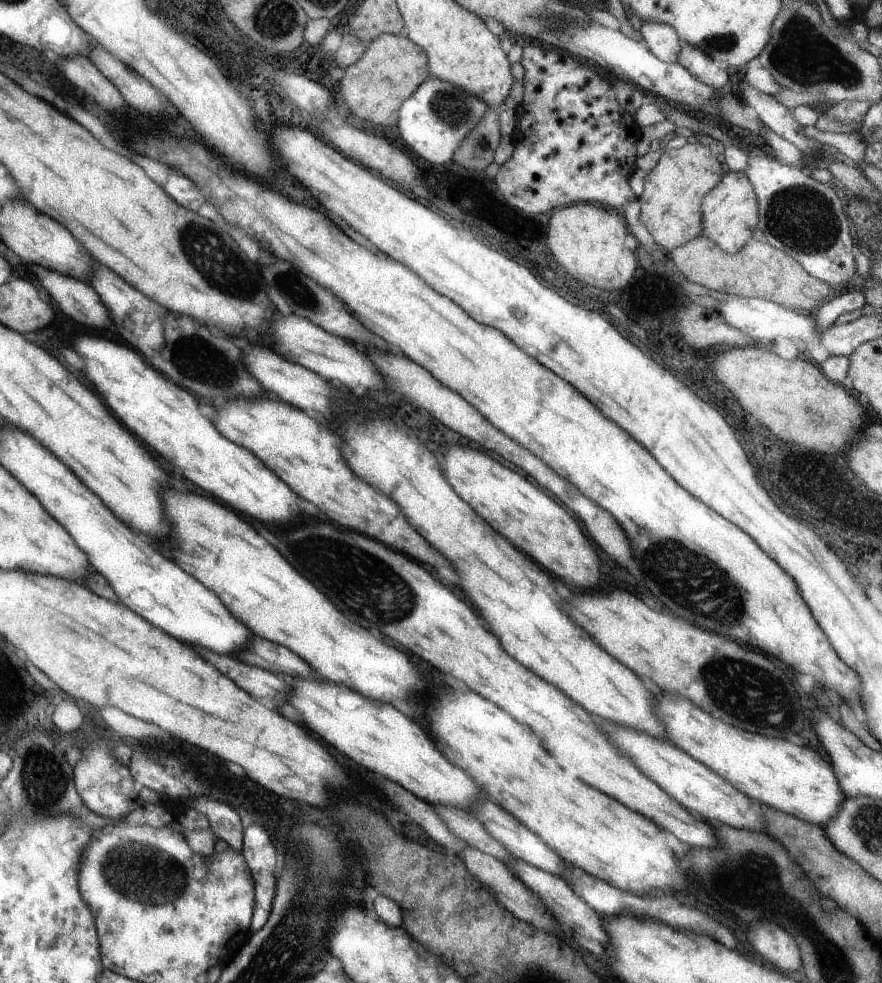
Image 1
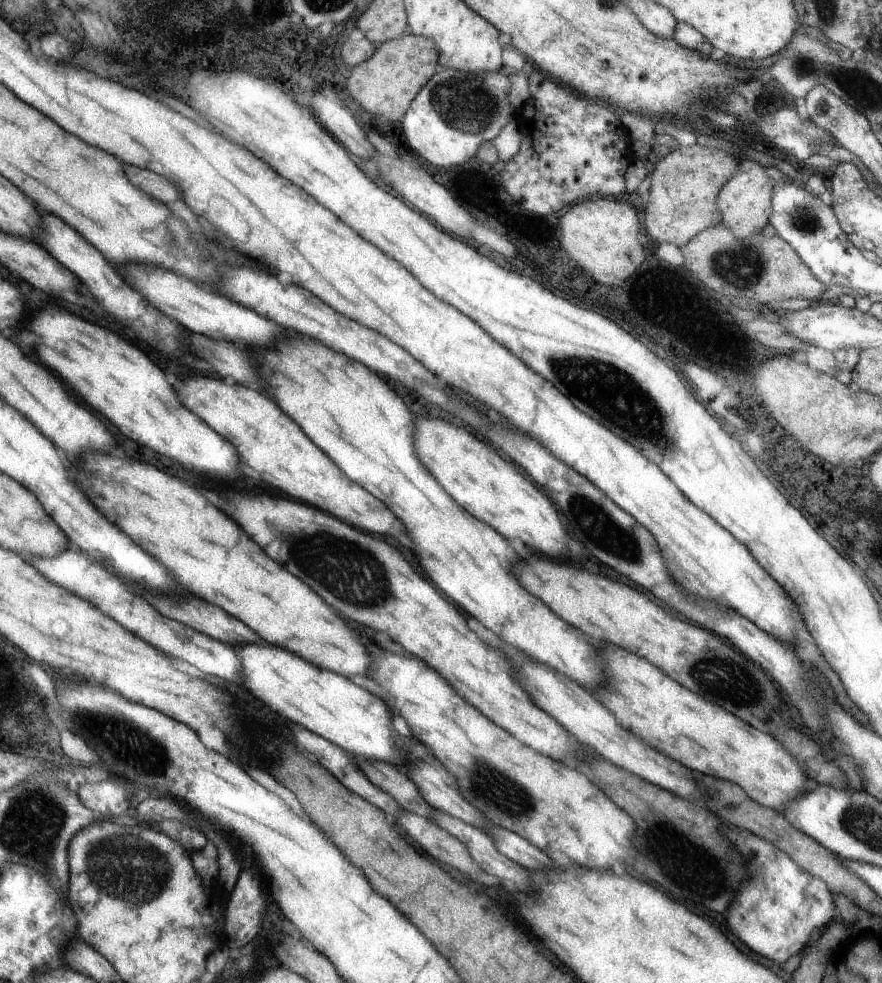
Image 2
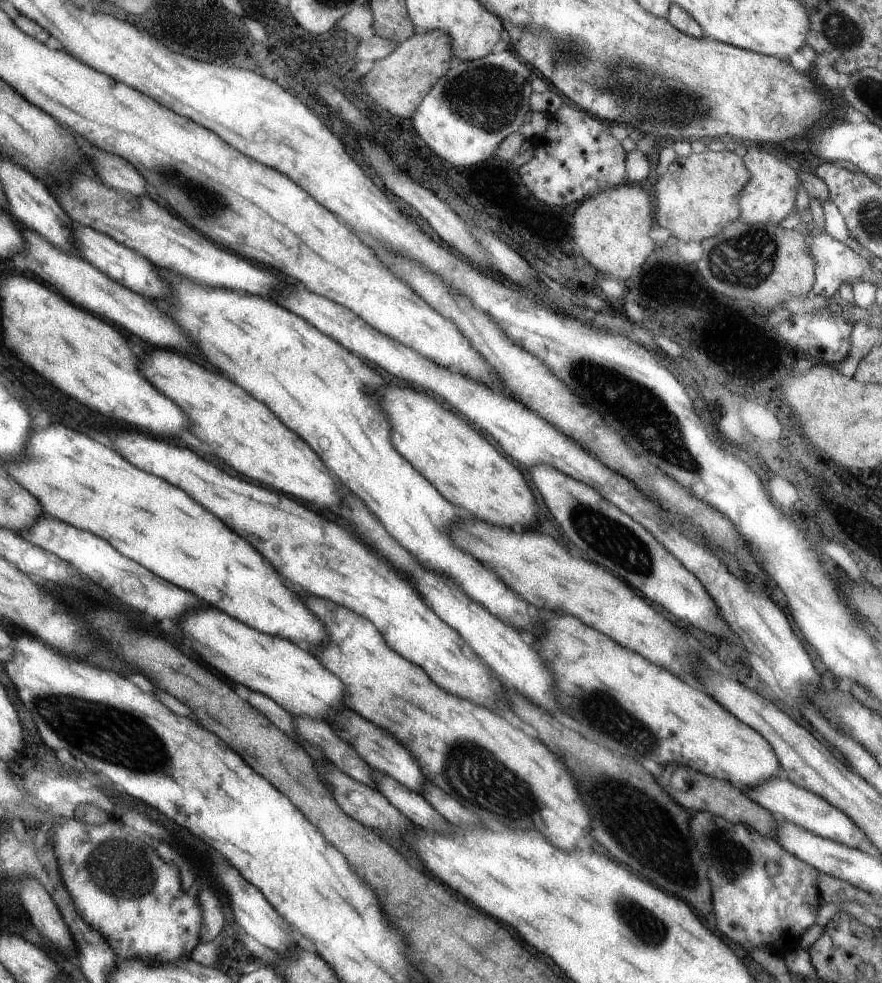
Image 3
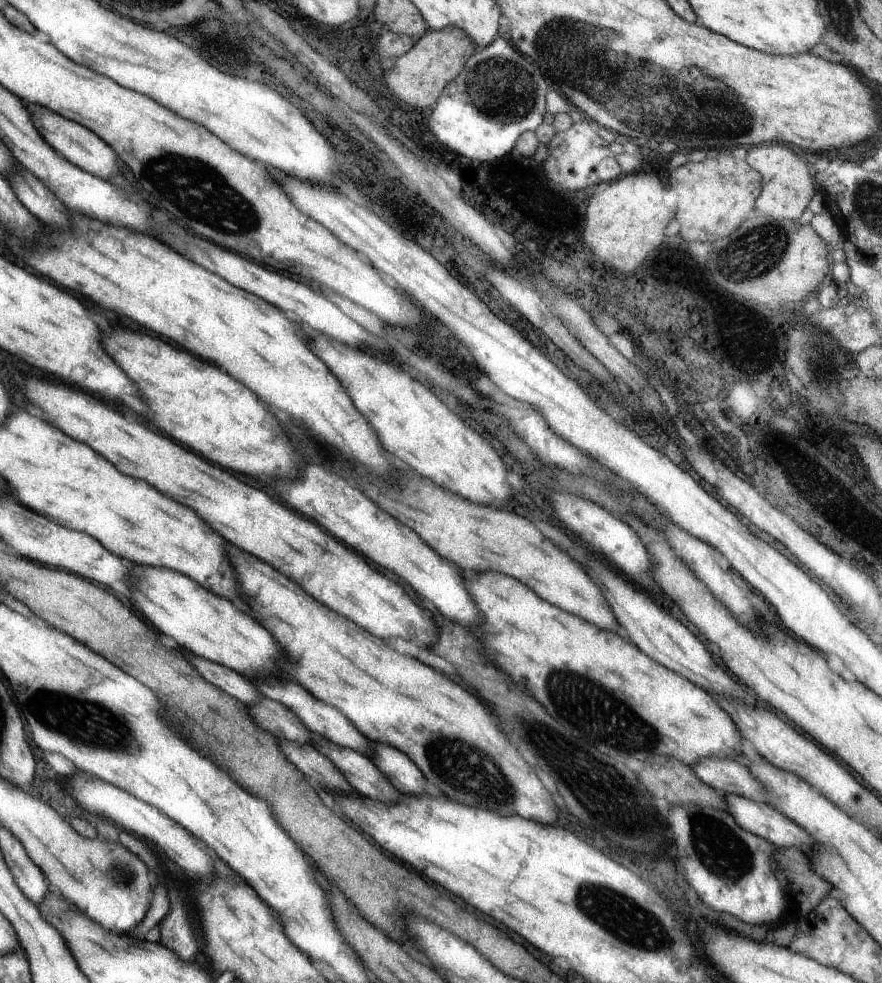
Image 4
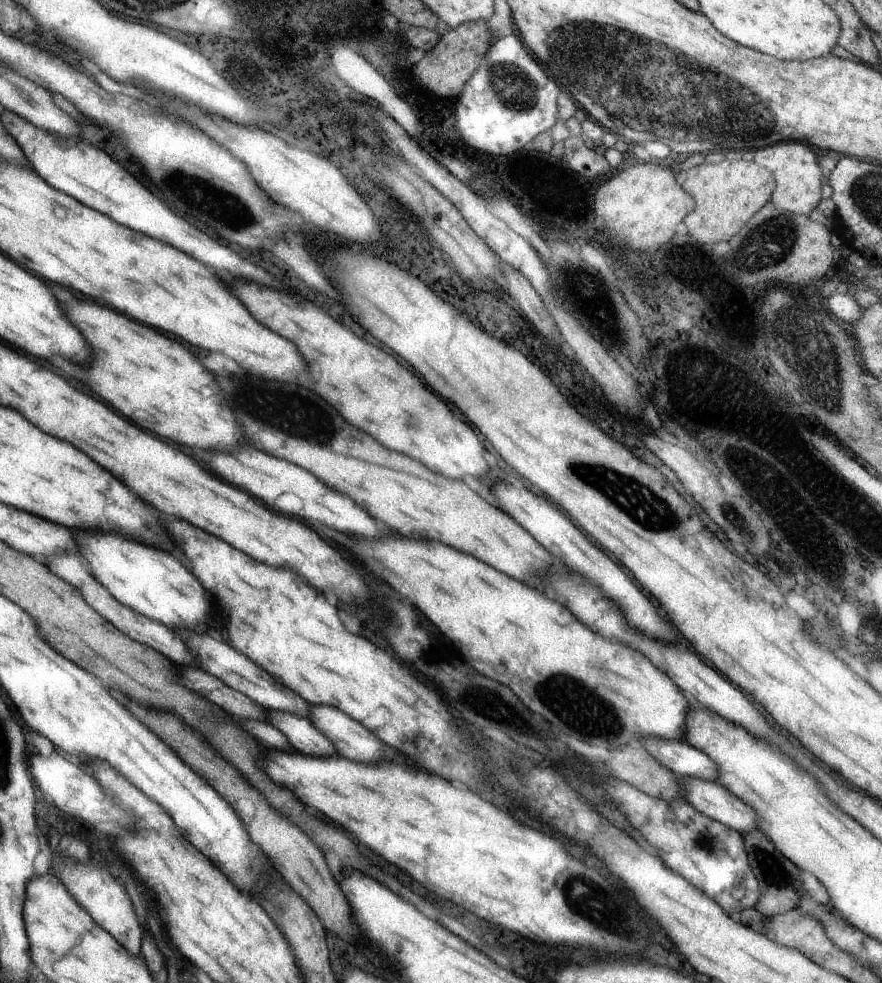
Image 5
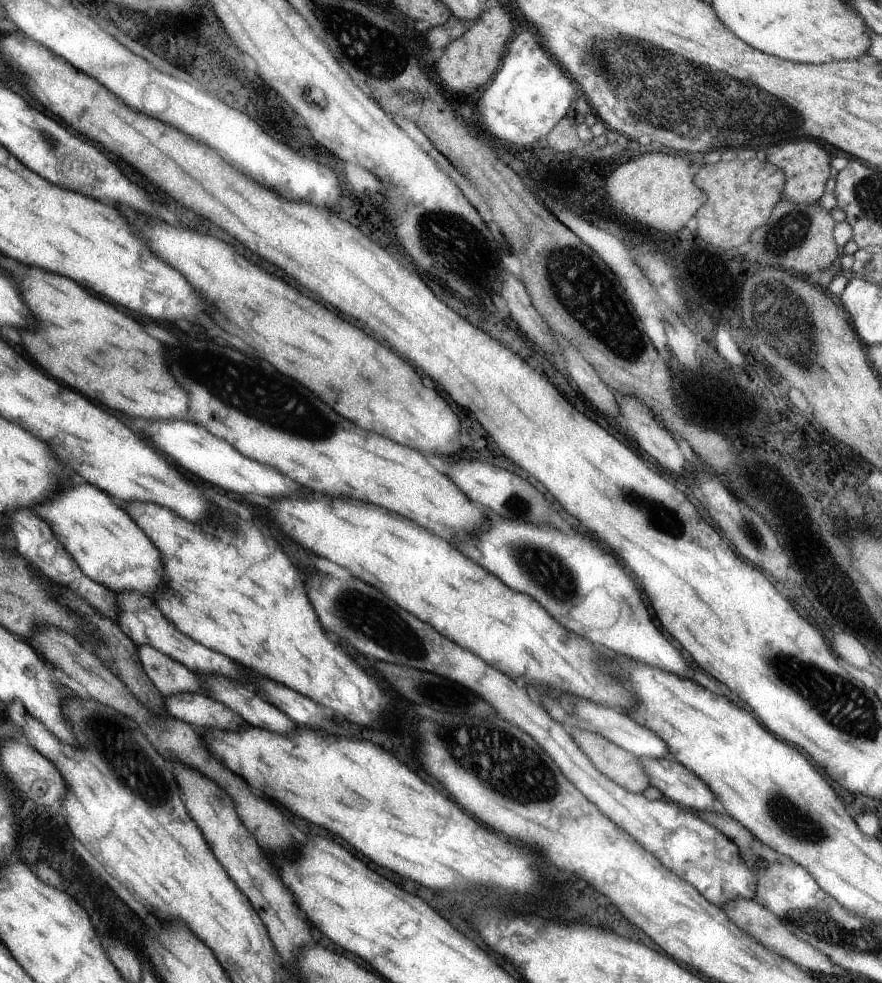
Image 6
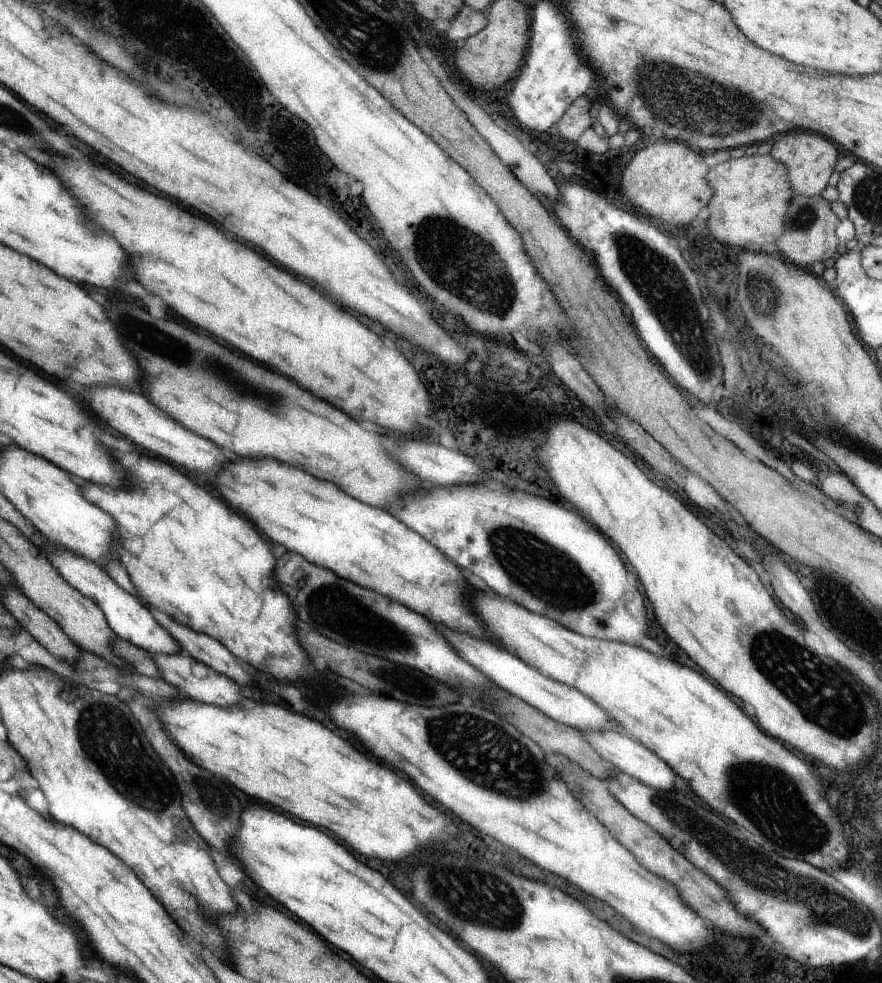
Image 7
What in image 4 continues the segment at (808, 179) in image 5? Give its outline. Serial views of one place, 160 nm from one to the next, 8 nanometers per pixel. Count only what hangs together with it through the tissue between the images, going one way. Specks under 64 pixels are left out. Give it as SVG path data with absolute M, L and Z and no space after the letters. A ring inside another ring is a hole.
M768 144L754 148L746 156L748 165L762 177L762 190L754 202L754 214L760 213L774 219L788 219L797 222L803 212L808 209L815 195L815 180L802 162L788 146L782 144Z

